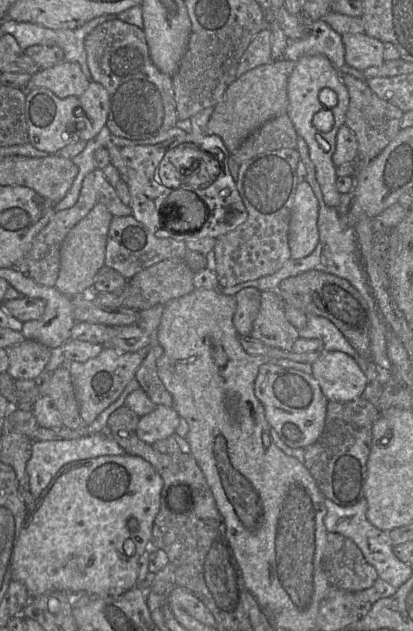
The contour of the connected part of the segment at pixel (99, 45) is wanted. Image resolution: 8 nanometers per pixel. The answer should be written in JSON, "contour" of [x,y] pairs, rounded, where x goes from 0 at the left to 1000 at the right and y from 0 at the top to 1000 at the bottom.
{"contour":[[[281,29],[225,46],[203,73],[225,130],[245,133],[264,149],[266,176],[254,198],[274,214],[346,222],[426,200],[416,122],[370,101],[346,46]]]}

